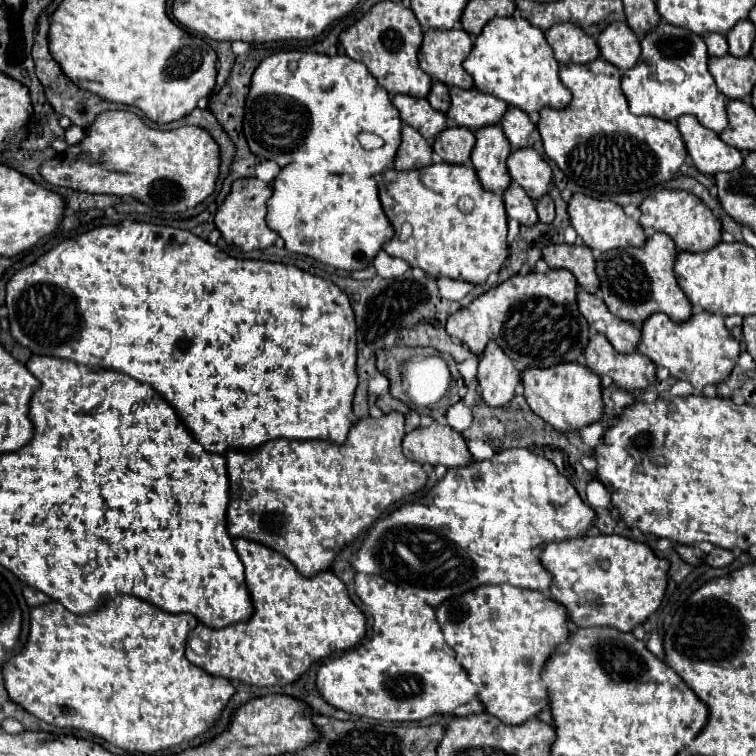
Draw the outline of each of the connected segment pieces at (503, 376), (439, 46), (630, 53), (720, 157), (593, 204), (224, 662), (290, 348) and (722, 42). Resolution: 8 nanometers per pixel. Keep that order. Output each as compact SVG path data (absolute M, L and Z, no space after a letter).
M488 342L484 352L478 356L476 380L480 396L488 406L504 406L520 384L520 372L496 342Z
M458 26L452 30L426 30L418 50L418 64L432 80L444 82L446 86L472 88L472 76L462 68L462 62L470 54L470 50L472 50L472 38Z
M626 22L608 24L598 36L598 48L600 56L622 72L636 66L636 58L640 56L640 42L636 34L628 30Z
M680 116L678 130L682 134L684 146L692 164L702 174L716 174L716 172L730 172L740 166L742 152L724 144L720 136L708 128L704 128L694 116Z
M576 192L576 194L572 194L572 198L568 202L568 216L570 216L570 224L574 226L576 234L592 250L606 252L606 250L612 250L612 248L642 246L646 242L646 234L644 234L642 226L636 220L632 220L630 216L626 216L622 206L618 206L616 202L596 200L592 196Z
M236 538L232 544L246 566L246 586L254 614L248 622L218 630L198 622L186 644L186 658L192 664L228 680L254 686L286 686L300 678L314 662L360 642L366 630L366 618L348 598L344 582L332 572L326 570L304 578L292 562L264 544L246 538Z
M124 220L120 224L98 226L76 238L62 240L34 264L18 270L6 284L6 308L10 334L32 354L68 358L84 366L106 366L120 370L140 382L150 384L178 414L188 432L208 452L224 454L230 448L252 450L274 438L288 440L330 440L342 444L352 426L352 398L358 384L356 378L356 322L348 296L330 280L312 276L292 264L232 258L218 246L194 236L188 230L172 226L156 226L148 222Z
M710 32L710 34L704 34L702 38L704 38L706 46L708 46L708 54L710 56L724 56L724 54L728 54L728 44L726 44L726 38L722 34Z

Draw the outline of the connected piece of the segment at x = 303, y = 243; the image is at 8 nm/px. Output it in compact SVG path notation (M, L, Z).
M288 162L288 166L280 168L278 176L272 182L272 196L268 198L266 222L286 242L286 250L310 256L314 260L342 270L362 270L370 266L376 252L380 252L382 246L394 236L392 224L388 222L378 198L375 176L356 178L348 174L332 174L328 170L308 166L302 162Z

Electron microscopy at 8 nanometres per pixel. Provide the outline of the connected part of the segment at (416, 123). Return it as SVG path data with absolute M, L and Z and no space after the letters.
M396 94L392 96L392 104L398 108L400 120L412 126L414 130L418 130L428 142L432 142L436 134L440 134L440 130L446 128L446 116L442 112L432 110L426 98L412 98L406 94Z

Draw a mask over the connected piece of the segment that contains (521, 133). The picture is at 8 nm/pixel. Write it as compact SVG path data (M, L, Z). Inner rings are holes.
M508 106L508 110L504 112L504 116L500 120L500 126L502 126L504 136L508 138L508 142L512 144L514 150L516 148L524 148L526 142L528 142L530 132L536 128L530 122L526 112L522 112L520 108L512 108L512 106Z

